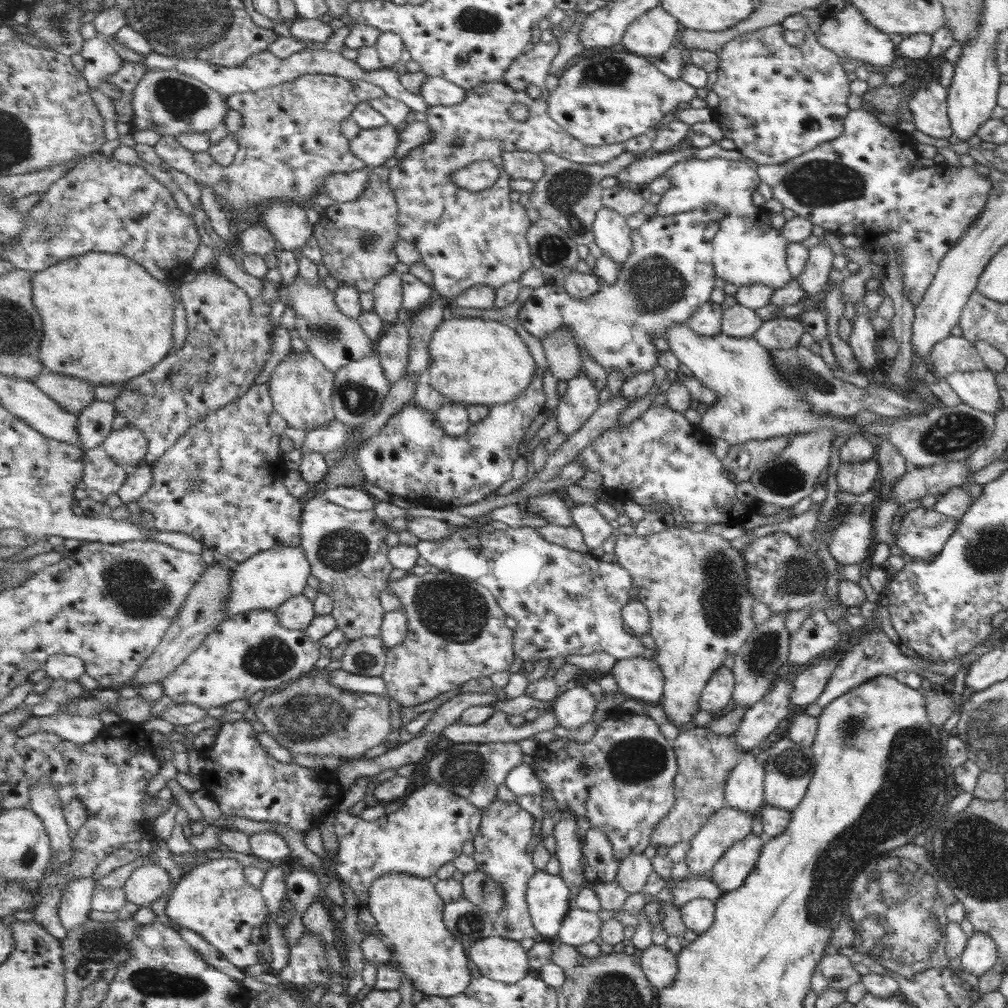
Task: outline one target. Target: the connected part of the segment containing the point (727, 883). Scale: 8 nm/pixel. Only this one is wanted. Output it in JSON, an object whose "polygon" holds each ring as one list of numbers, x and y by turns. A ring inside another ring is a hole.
{"polygon":[[750,833,743,840,725,849,711,869,709,880,714,882,722,893,738,889,757,864,764,840,765,837]]}

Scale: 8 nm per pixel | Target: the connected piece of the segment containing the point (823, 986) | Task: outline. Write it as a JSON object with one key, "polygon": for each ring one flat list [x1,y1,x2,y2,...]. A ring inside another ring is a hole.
{"polygon":[[833,954,833,956,824,955,819,962,817,962,813,974,811,974,810,990,813,990,816,994,815,996,819,996,818,994,821,991,826,991,827,988,845,992,849,986,859,982,860,978,859,974,851,968,851,964,845,956,841,956,841,954]]}

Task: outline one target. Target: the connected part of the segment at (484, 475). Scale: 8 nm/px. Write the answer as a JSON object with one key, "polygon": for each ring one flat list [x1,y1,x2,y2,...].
{"polygon":[[535,375,528,389,520,397,503,404,489,406,490,413,481,422,470,426,470,432,460,437,447,434,438,422,435,412,424,410,412,402,392,416,377,436,354,446,354,434,358,427,349,428,348,442,352,446,357,468,363,470,366,481,388,492,391,496,405,499,411,506,422,505,433,509,451,509,481,502,495,496,505,482,513,478,515,460,520,457,519,444,539,414,548,412,545,408,545,390,542,375]]}

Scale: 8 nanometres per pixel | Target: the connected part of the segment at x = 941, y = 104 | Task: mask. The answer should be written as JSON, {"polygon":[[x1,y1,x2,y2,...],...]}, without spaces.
{"polygon":[[935,81,927,82,923,90,913,94,909,99,908,108,913,117,913,125,919,132,931,136,931,138,948,138,951,136,951,128,946,116,946,94,947,89]]}

